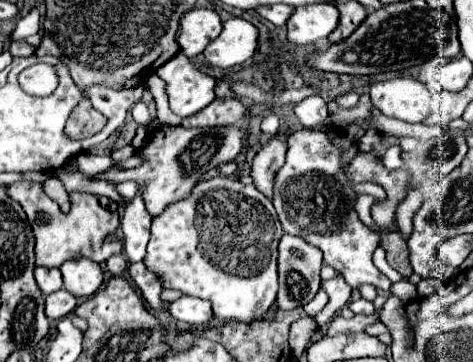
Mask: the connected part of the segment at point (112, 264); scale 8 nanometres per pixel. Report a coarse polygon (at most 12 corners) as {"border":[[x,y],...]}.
{"border":[[113,254],[107,260],[111,274],[123,274],[127,270],[127,256]]}

